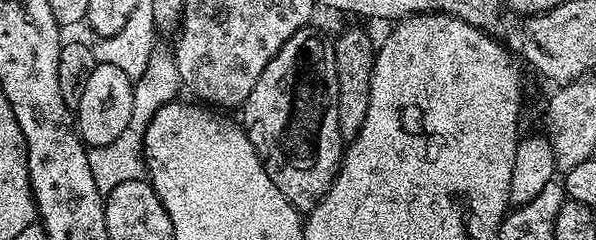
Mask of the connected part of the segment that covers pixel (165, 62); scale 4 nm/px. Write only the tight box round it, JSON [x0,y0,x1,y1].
[89,42,183,194]

